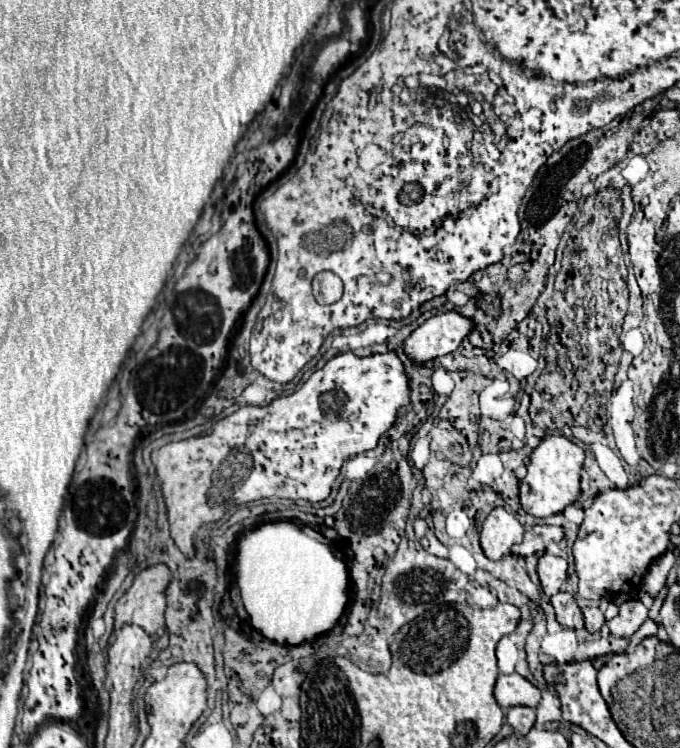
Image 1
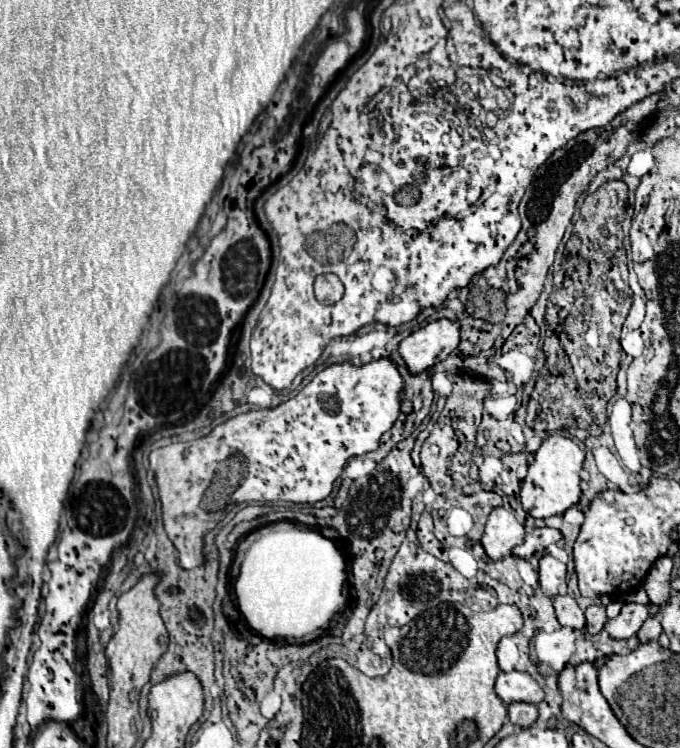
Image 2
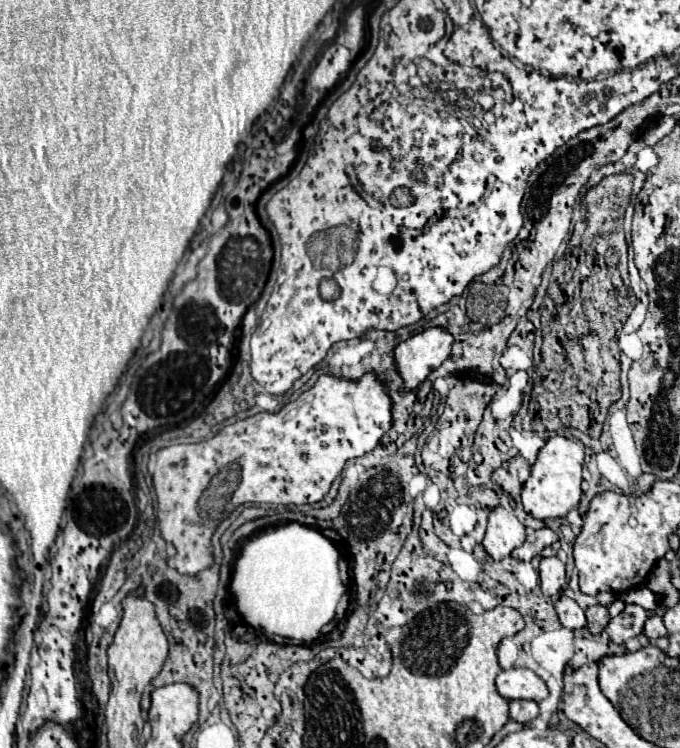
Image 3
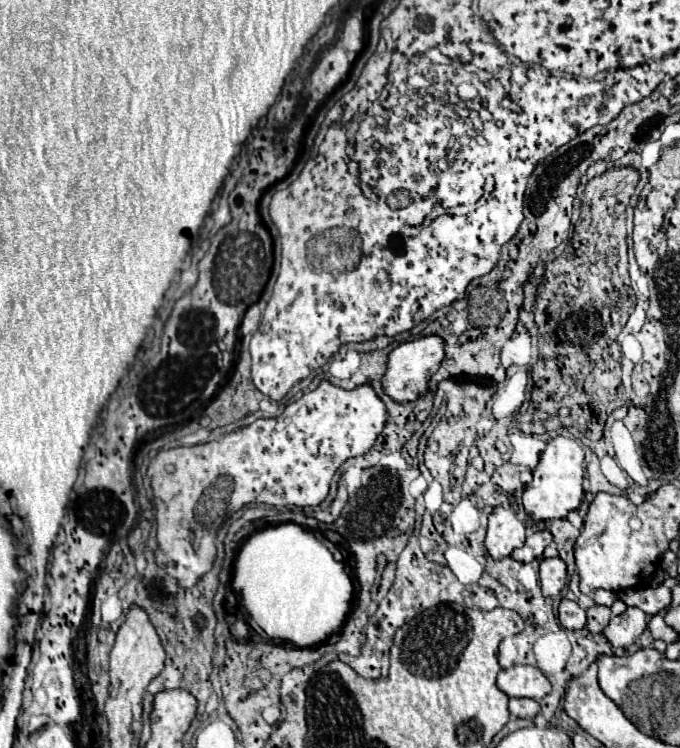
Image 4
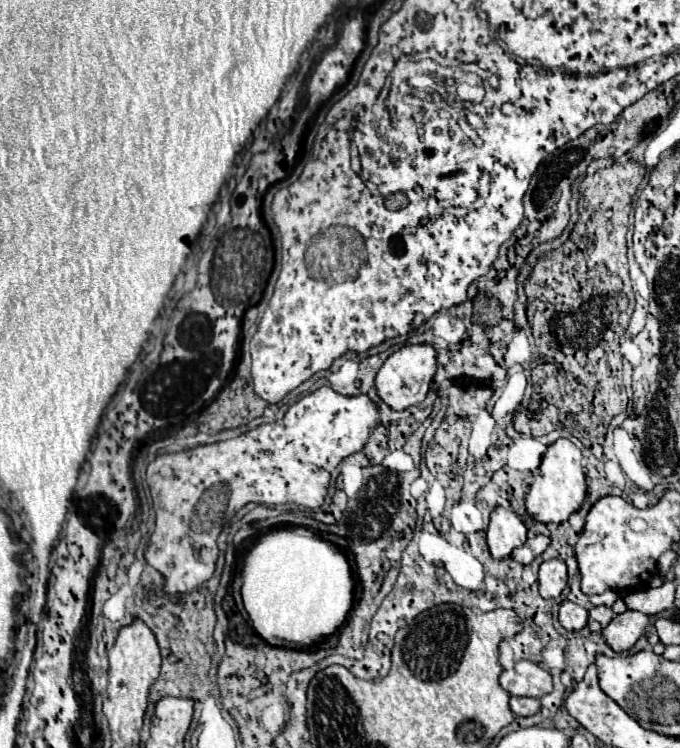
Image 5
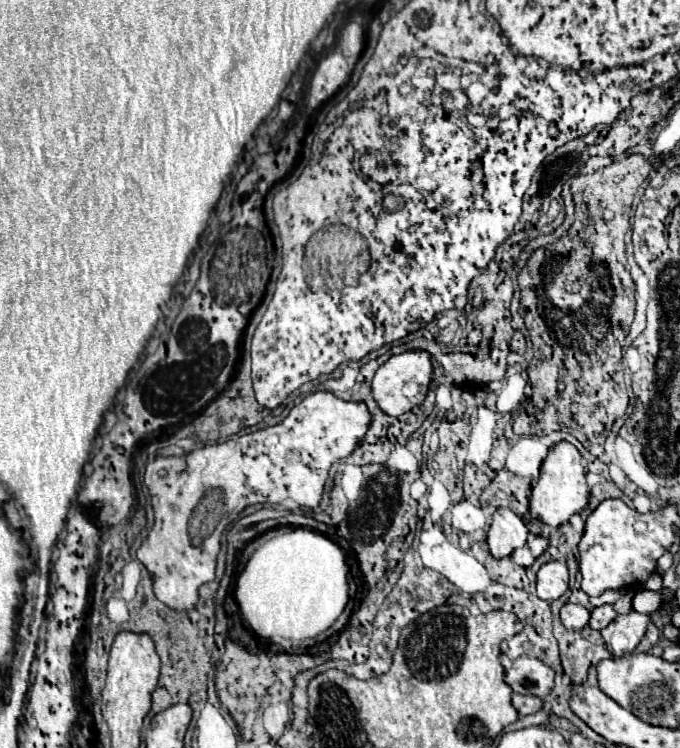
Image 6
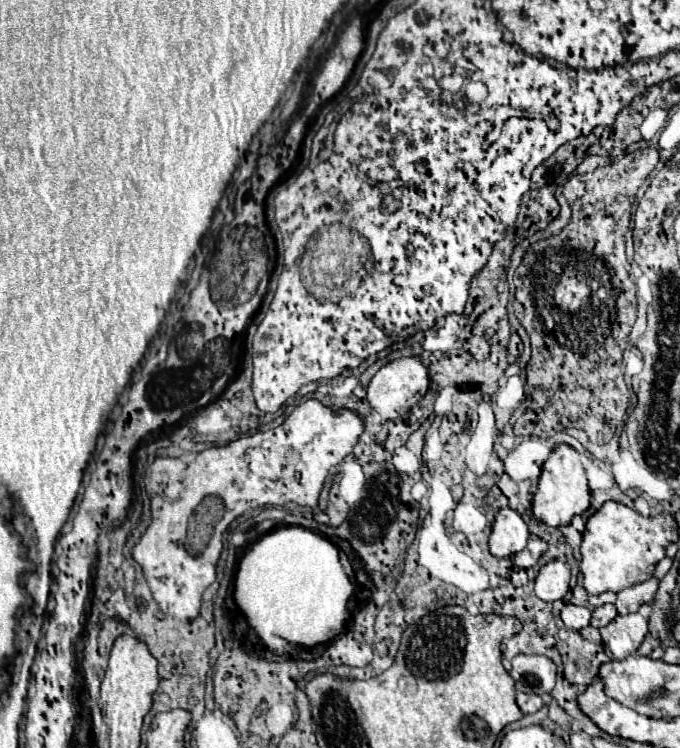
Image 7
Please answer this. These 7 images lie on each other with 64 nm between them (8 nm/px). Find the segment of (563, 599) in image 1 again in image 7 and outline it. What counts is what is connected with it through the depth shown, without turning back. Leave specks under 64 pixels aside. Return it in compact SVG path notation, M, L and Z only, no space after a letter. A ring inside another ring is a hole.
M566 604L562 608L562 622L570 630L582 630L590 624L590 610L586 606L576 606L576 604Z

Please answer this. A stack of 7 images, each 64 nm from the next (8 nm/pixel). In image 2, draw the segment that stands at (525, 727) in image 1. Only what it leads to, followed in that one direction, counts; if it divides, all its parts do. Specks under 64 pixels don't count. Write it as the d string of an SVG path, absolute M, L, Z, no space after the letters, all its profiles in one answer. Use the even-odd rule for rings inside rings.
M514 702L508 706L508 718L514 726L520 728L528 728L536 722L538 718L538 710L534 704L526 704L526 702Z

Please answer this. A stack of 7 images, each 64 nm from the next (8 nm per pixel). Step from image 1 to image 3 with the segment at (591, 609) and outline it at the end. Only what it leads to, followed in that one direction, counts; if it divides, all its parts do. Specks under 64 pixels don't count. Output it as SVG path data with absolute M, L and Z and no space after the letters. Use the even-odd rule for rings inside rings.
M596 604L596 606L590 606L590 608L586 610L586 620L588 620L586 628L588 628L592 634L600 634L600 632L606 628L606 624L610 622L610 614L608 614L608 610L606 610L604 606Z

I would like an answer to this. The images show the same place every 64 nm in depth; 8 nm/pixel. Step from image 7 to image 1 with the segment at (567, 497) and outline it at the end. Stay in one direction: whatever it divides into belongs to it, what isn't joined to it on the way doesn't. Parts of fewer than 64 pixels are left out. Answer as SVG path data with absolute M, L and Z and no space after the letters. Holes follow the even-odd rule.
M550 434L542 438L538 448L534 448L528 464L528 474L520 482L520 502L522 508L538 518L546 518L562 512L568 504L574 504L580 494L580 470L584 462L584 450L560 434Z

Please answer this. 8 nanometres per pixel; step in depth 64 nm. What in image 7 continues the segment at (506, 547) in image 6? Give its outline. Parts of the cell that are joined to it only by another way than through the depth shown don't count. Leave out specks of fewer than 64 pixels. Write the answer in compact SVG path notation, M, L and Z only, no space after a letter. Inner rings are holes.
M502 508L502 510L498 510L498 514L494 518L492 532L488 538L490 552L496 558L508 558L526 548L528 536L530 536L528 526L520 518L520 514L510 508Z

